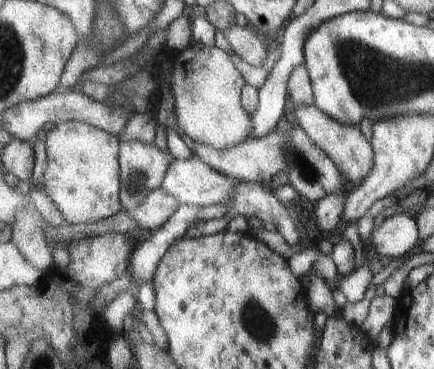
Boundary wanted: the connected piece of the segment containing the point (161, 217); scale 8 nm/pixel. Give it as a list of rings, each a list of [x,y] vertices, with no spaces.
[[[161,186],[149,194],[143,205],[129,214],[136,218],[144,232],[154,232],[164,228],[180,205],[178,198]]]

